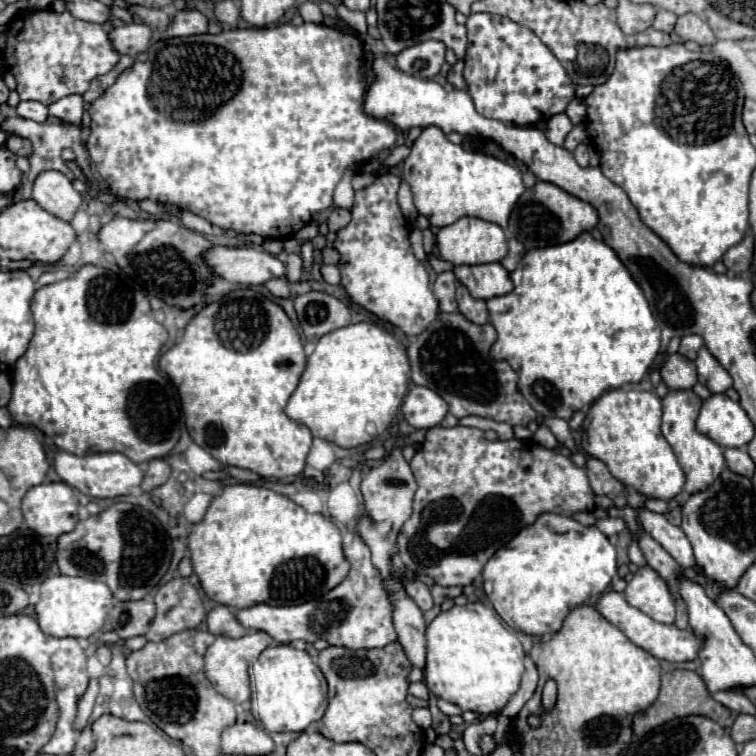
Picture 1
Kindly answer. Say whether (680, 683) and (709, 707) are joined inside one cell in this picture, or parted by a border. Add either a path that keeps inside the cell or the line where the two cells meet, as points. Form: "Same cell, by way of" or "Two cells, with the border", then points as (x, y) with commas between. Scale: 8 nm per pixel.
Same cell, by way of (698, 688)

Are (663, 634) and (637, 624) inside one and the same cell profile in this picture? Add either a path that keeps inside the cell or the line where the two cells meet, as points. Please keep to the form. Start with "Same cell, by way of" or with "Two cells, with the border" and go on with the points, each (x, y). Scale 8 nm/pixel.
Same cell, by way of (650, 629)

